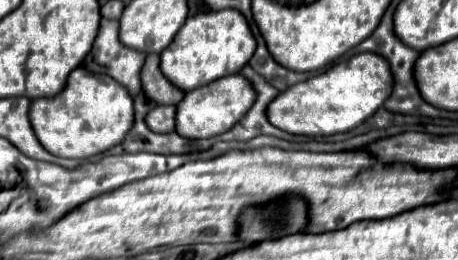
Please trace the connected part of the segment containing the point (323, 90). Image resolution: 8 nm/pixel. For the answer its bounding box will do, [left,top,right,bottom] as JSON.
[266,53,394,137]

